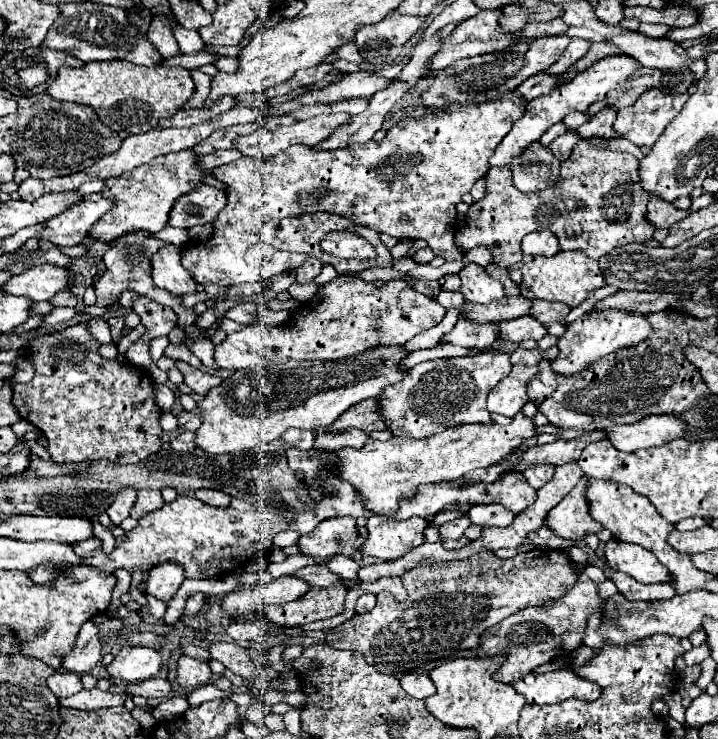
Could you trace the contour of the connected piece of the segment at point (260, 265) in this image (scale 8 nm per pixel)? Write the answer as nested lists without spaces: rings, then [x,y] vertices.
[[[516,90],[512,92],[506,92],[500,100],[496,102],[488,102],[488,104],[480,104],[480,106],[460,106],[460,104],[452,104],[448,106],[448,112],[444,110],[436,110],[436,114],[424,114],[422,118],[418,120],[412,120],[412,118],[404,118],[402,122],[398,122],[382,142],[376,142],[376,140],[370,140],[366,144],[350,144],[342,150],[332,150],[332,152],[314,152],[310,150],[308,146],[292,146],[288,150],[284,150],[282,154],[274,156],[268,160],[260,160],[256,158],[248,158],[248,156],[242,156],[238,158],[236,162],[232,164],[224,164],[224,166],[218,166],[218,168],[212,168],[212,176],[220,182],[224,182],[228,186],[228,204],[226,208],[216,216],[214,220],[214,234],[210,240],[206,242],[188,242],[186,246],[182,246],[182,264],[184,268],[194,276],[194,280],[198,284],[218,284],[218,286],[236,286],[236,284],[256,284],[256,282],[262,282],[262,280],[268,280],[272,278],[274,274],[280,274],[280,272],[286,272],[286,270],[294,270],[298,268],[306,258],[308,254],[296,254],[296,252],[282,252],[270,244],[266,244],[264,240],[260,240],[260,234],[256,232],[258,228],[258,222],[266,222],[268,218],[286,218],[286,216],[300,216],[300,214],[314,214],[314,212],[330,212],[330,214],[338,214],[338,216],[346,216],[348,220],[352,220],[354,224],[360,224],[360,226],[368,226],[368,228],[386,228],[382,232],[388,232],[388,228],[392,228],[392,236],[394,238],[408,238],[408,240],[426,240],[428,246],[434,250],[434,254],[442,256],[444,260],[462,260],[462,250],[454,244],[454,232],[456,232],[456,206],[462,202],[462,196],[470,192],[470,188],[474,186],[474,182],[482,176],[486,176],[490,164],[490,156],[492,152],[496,150],[496,146],[500,144],[500,140],[510,132],[512,124],[524,114],[524,108],[526,108],[526,102],[516,94]]]

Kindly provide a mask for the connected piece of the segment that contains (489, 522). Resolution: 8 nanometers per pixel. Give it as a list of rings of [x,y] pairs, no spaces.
[[[502,504],[472,506],[468,510],[468,516],[470,516],[472,524],[478,524],[478,526],[508,526],[514,520],[514,514],[508,508],[504,508]]]

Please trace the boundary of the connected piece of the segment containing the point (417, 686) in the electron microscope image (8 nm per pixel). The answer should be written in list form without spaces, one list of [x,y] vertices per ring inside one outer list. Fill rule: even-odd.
[[[404,674],[400,678],[400,684],[408,696],[418,698],[418,700],[426,700],[428,696],[432,696],[436,692],[428,674]]]

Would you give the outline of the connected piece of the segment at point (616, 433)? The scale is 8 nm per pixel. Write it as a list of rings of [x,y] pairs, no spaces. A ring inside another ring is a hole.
[[[646,416],[634,424],[606,428],[606,438],[620,452],[636,452],[640,448],[664,446],[670,440],[682,438],[686,424],[674,416]]]

